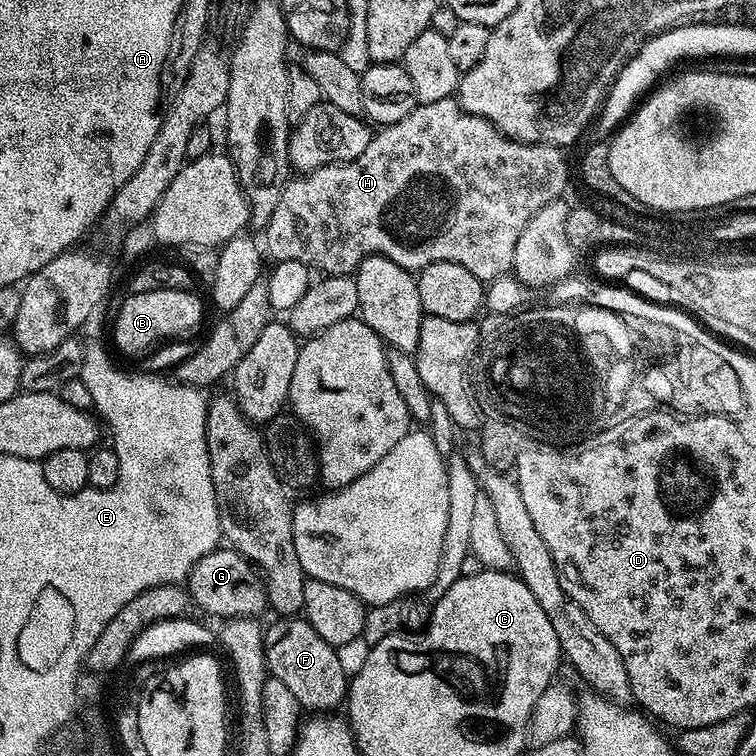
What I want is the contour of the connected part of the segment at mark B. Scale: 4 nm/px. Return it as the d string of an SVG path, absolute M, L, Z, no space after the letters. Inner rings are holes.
M155 290L149 293L125 295L116 321L112 324L112 340L124 356L140 356L163 340L176 340L192 332L204 320L204 304L197 293L182 290Z

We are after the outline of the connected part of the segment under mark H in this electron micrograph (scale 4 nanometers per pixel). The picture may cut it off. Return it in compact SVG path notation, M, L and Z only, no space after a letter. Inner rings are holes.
M449 98L429 104L417 103L412 113L402 118L402 122L383 125L373 135L370 146L366 146L366 150L358 154L358 158L345 164L327 164L312 172L293 175L282 190L282 198L278 198L278 206L274 206L274 214L270 214L270 222L262 230L264 236L262 244L267 255L268 252L272 255L273 261L297 260L310 270L315 270L317 273L320 271L324 276L352 276L367 256L376 253L396 262L398 266L408 269L413 274L419 273L421 268L430 266L434 262L458 262L458 266L466 266L470 274L485 282L491 282L512 272L514 246L518 246L518 237L522 234L526 222L530 222L530 218L534 218L534 214L538 214L542 206L565 195L564 187L568 184L568 164L560 152L563 151L554 144L524 144L520 140L509 140L486 118L464 111L460 107L459 99Z

